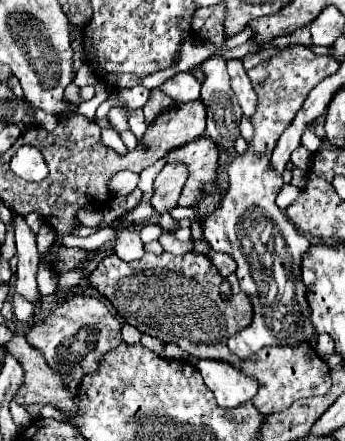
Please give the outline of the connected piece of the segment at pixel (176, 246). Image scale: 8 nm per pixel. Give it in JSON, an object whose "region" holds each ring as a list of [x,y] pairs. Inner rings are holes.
{"region":[[[170,233],[162,234],[158,241],[162,245],[164,251],[175,255],[183,255],[193,251],[193,242],[191,242],[191,240],[181,242]]]}

